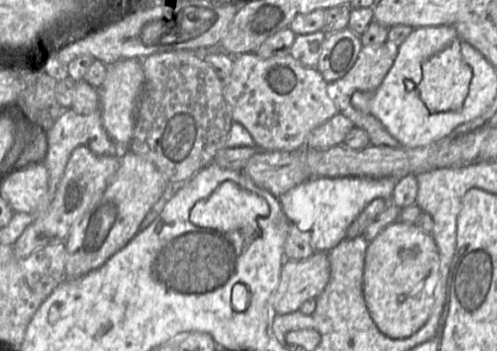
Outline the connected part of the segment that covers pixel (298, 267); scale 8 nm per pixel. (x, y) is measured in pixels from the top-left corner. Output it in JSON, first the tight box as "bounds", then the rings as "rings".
{"bounds":[271,251,330,315],"rings":[[[315,251],[310,257],[286,259],[280,281],[271,297],[271,308],[278,315],[297,311],[310,298],[325,289],[330,278],[330,263],[325,251]]]}

